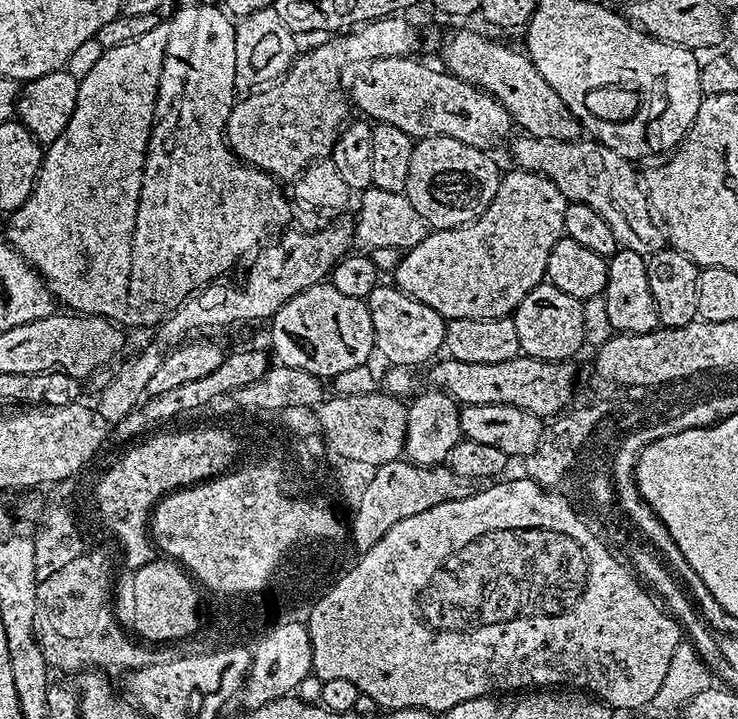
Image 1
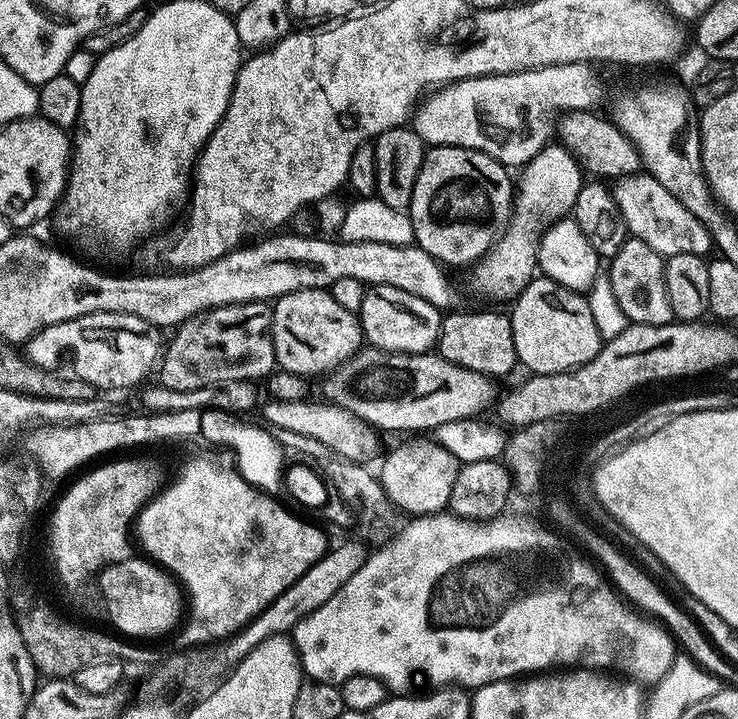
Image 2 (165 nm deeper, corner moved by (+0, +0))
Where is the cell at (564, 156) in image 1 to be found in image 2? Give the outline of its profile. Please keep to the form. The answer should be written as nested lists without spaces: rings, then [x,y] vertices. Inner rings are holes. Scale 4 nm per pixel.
[[[647,174],[621,175],[611,189],[612,197],[620,211],[624,224],[628,227],[629,237],[646,242],[650,250],[654,250],[665,258],[674,254],[689,252],[695,256],[707,257],[713,251],[712,235],[662,186],[653,176]]]

